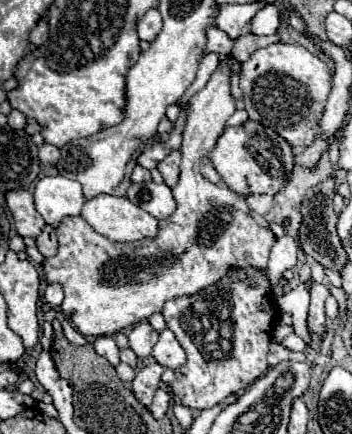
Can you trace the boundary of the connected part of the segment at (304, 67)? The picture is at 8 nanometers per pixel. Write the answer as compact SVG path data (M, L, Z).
M278 42L266 48L258 48L256 52L250 54L250 58L242 66L240 88L244 90L244 104L250 120L256 120L268 128L274 128L292 148L306 148L316 138L318 122L324 112L328 92L332 88L332 70L320 56L308 52L304 46Z

